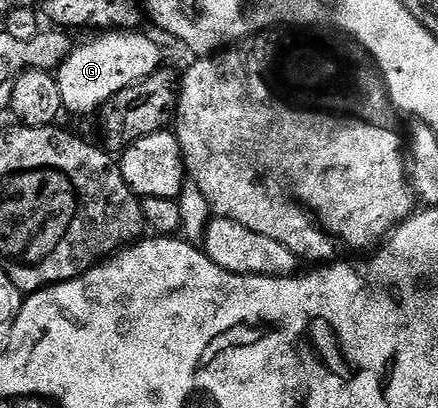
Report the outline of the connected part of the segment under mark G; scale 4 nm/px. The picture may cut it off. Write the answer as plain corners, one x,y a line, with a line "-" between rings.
105,30
94,40
72,49
67,59
55,75
59,82
61,106
66,113
78,112
85,116
88,112
96,113
119,90
127,90
127,86
138,84
155,74
162,67
161,48
141,30

